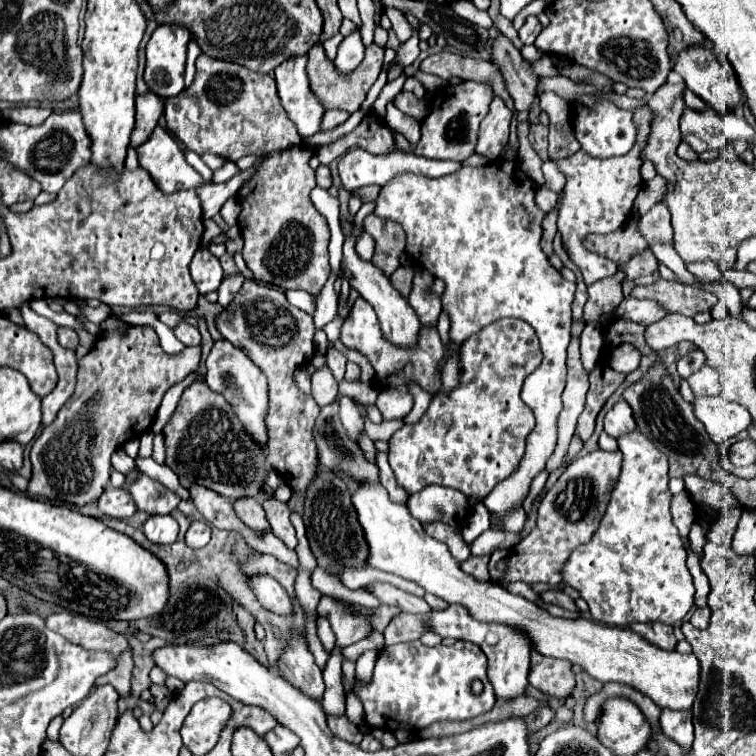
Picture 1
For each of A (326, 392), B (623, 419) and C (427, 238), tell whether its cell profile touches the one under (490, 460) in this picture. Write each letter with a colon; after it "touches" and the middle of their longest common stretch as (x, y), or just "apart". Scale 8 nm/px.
A: apart
B: apart
C: touches (521, 388)

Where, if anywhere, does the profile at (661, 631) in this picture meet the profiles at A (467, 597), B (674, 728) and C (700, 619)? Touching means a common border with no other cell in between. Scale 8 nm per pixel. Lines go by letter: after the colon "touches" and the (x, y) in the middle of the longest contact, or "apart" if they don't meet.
A: touches (649, 640)
B: apart
C: apart

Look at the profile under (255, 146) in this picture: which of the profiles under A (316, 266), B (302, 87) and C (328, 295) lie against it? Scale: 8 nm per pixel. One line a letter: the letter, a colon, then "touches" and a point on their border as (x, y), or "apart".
A: touches (284, 149)
B: touches (284, 109)
C: apart

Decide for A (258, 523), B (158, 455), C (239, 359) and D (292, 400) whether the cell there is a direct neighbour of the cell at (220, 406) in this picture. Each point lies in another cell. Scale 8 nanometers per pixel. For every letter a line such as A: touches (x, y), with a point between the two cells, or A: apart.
A: touches (246, 497)
B: touches (164, 447)
C: touches (235, 413)
D: touches (266, 457)

